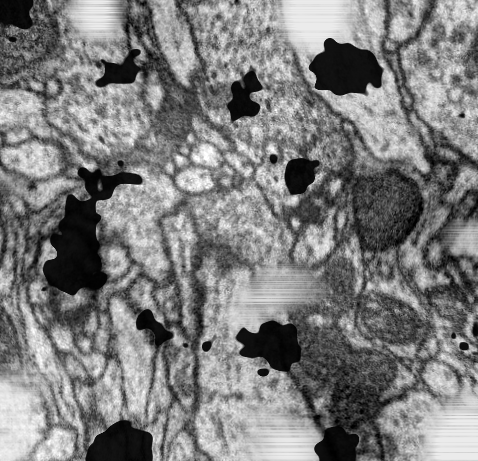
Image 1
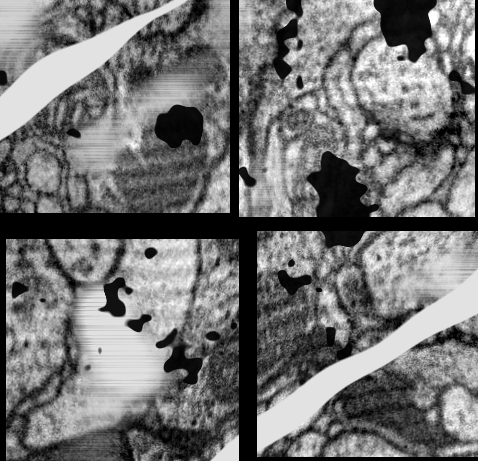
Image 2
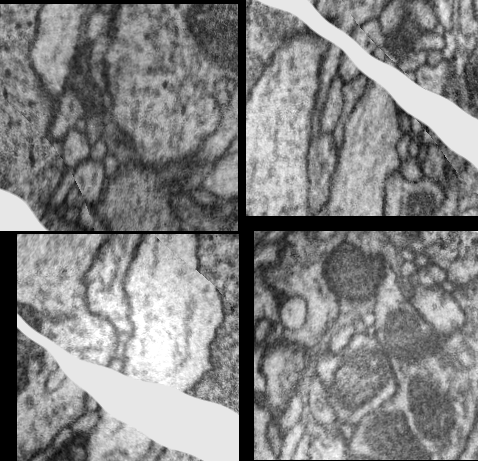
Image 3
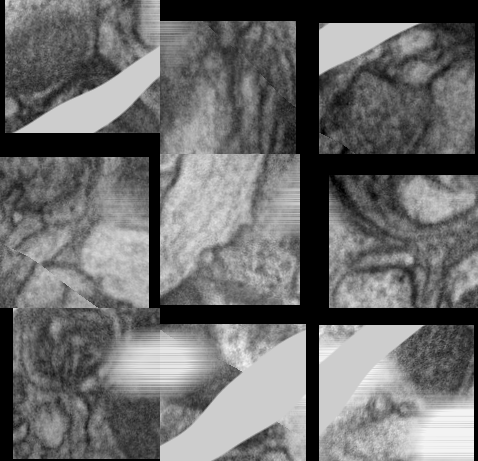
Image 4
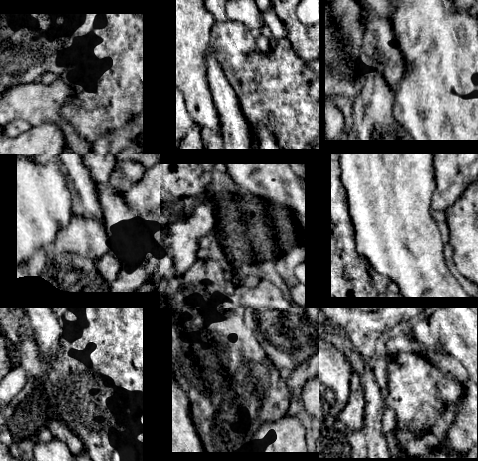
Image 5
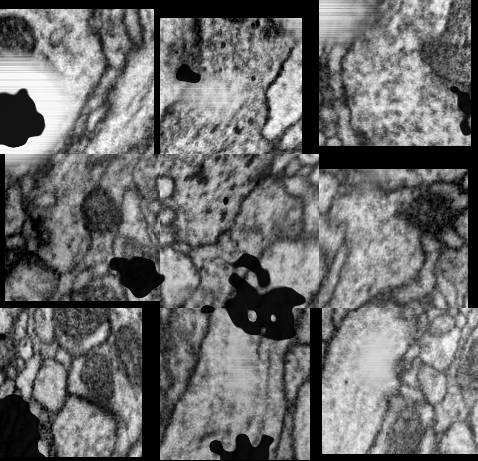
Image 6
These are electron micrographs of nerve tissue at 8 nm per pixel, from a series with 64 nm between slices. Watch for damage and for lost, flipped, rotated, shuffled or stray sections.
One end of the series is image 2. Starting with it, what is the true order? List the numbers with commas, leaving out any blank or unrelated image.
2, 4, 5, 1, 3, 6

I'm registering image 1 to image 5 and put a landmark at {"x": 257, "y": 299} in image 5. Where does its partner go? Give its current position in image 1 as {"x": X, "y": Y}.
{"x": 387, "y": 286}

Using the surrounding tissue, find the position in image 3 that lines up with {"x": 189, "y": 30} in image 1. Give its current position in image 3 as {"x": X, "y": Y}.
{"x": 43, "y": 15}

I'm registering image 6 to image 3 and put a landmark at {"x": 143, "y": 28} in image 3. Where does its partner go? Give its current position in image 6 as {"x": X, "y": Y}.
{"x": 381, "y": 59}

